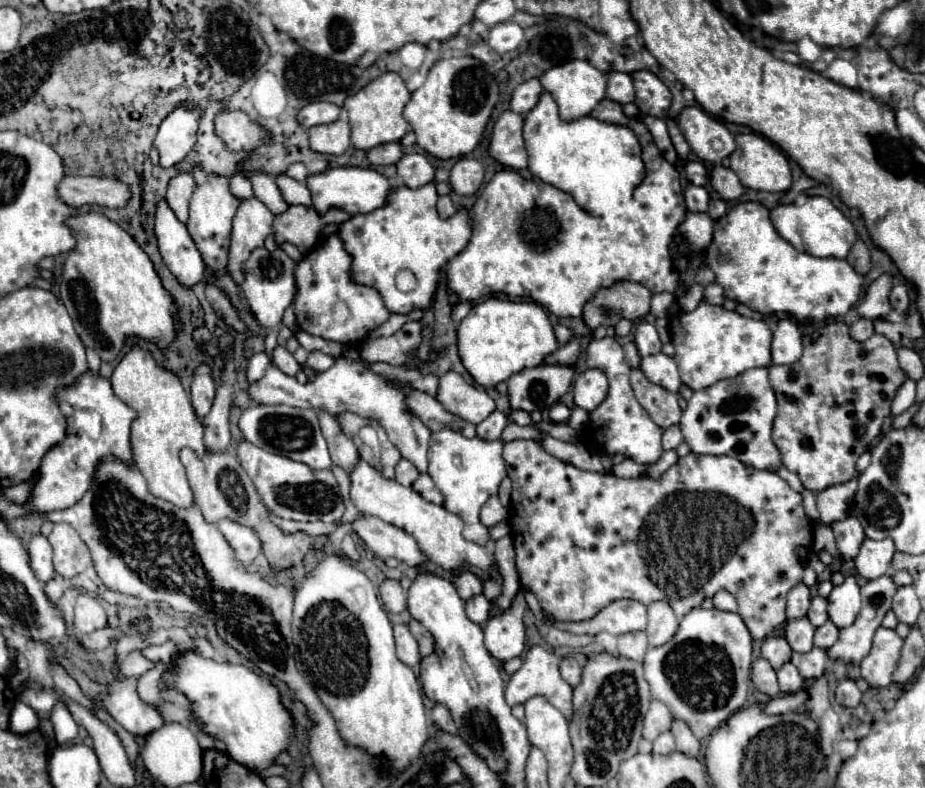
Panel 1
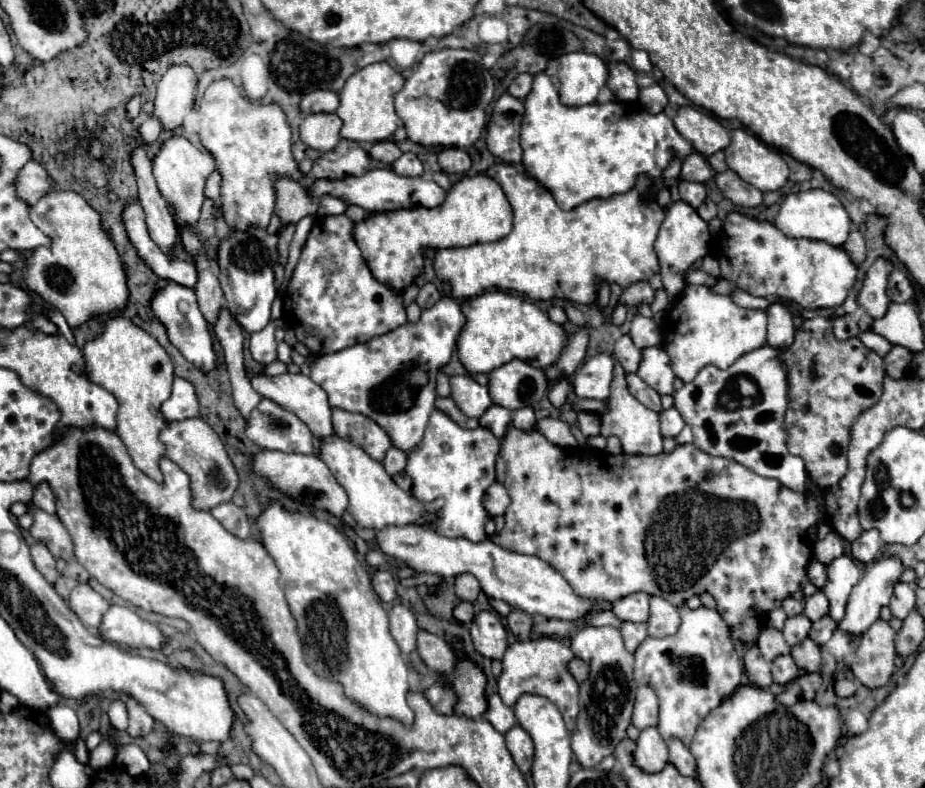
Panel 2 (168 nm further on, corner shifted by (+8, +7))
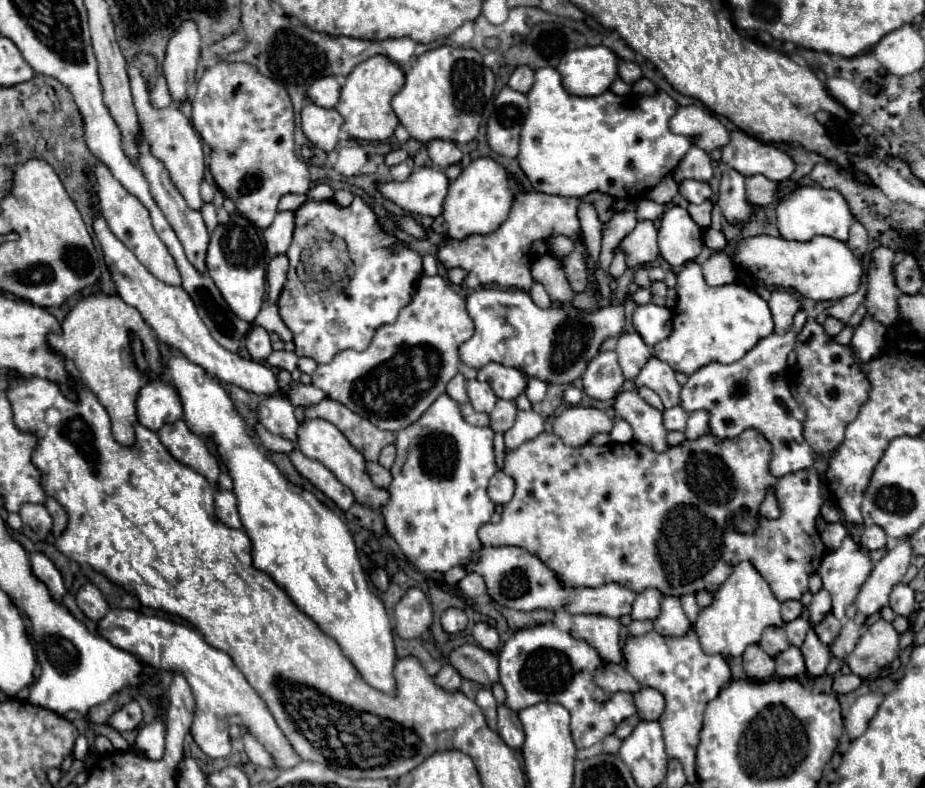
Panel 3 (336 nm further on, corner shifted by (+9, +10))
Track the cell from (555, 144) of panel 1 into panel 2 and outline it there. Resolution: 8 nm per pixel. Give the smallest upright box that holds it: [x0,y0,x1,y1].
[521,73,693,211]

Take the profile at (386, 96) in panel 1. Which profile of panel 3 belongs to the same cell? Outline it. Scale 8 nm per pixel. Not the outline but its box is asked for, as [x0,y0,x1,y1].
[336,56,404,142]

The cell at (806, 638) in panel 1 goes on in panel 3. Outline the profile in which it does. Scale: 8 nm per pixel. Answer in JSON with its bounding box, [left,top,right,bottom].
[784,618,810,646]

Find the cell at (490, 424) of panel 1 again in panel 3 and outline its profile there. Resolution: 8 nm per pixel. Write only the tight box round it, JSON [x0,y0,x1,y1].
[490,400,516,432]

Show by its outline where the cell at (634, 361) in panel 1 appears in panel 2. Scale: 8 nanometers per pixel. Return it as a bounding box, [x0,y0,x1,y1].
[613,335,641,373]

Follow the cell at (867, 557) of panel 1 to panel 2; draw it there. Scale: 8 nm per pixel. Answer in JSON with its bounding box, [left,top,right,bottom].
[851,529,883,565]

